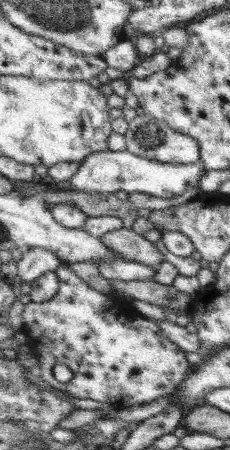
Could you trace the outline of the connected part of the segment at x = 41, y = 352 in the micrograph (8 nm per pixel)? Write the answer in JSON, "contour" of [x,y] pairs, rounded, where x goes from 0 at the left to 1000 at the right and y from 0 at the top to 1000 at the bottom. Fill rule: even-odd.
{"contour":[[[274,589],[252,602],[252,613],[261,613],[261,649],[243,653],[243,660],[226,662],[222,669],[200,671],[157,671],[139,667],[109,680],[100,713],[83,724],[91,747],[126,758],[139,769],[152,769],[152,791],[174,796],[174,822],[178,838],[187,844],[213,849],[213,853],[252,862],[270,869],[296,869],[339,884],[396,884],[400,889],[422,889],[478,904],[548,907],[583,904],[587,900],[617,900],[626,896],[652,896],[674,891],[696,891],[696,884],[722,884],[743,880],[783,860],[783,853],[813,842],[813,838],[843,822],[843,813],[817,804],[809,796],[809,780],[765,760],[748,760],[748,753],[730,751],[726,744],[709,742],[704,727],[691,720],[652,709],[622,707],[600,698],[600,693],[578,687],[574,676],[535,664],[509,664],[504,660],[461,658],[461,653],[396,640],[330,604],[317,604],[291,591]],[[252,809],[287,809],[322,831],[322,840],[287,851],[261,849],[243,836],[235,836],[235,818]]]}

